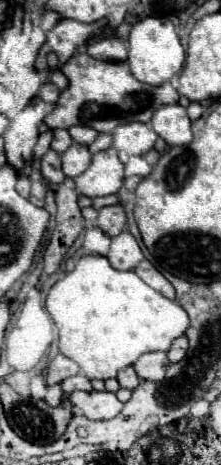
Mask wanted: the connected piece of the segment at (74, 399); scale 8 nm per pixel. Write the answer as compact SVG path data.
M73 391L69 401L77 407L72 410L73 417L85 419L113 419L123 409L123 403L109 391Z

